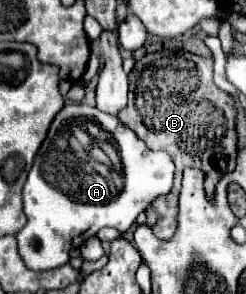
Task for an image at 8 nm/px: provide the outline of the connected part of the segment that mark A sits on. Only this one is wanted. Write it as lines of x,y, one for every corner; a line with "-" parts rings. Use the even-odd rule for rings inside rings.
67,102
67,104
63,106
63,110
53,118
53,122
51,122
51,126
49,126
49,132
47,132
47,138
43,140
43,144
41,144
37,156
35,156
33,168
31,168
31,172
29,172
29,176
27,176
27,182
25,182
25,186
23,186
23,212
25,212
25,216
27,216
27,224
25,224
25,228
17,234
19,254
23,256
23,262
25,262
31,270
51,270
51,268
59,268
59,266
63,266
63,264
69,262
69,252
71,252
73,248
81,246
89,236
95,236
101,228
113,226
113,228
119,228
119,230
125,232
125,230
135,222
135,218
137,218
153,200
157,200
159,196
167,196
167,194
171,192
171,188
173,188
173,170
175,170
175,164
173,164
173,160
171,160
171,156
169,156
167,152
153,152
153,150
149,150
149,148
143,144
143,140
141,140
131,128
127,128
119,118
115,118
115,116
111,116
111,114
105,114
105,112
101,112
97,106
89,106
89,104
85,104
85,102
79,102
79,104
-
81,122
91,122
93,126
85,128
85,126
81,126
-
81,130
85,130
85,132
89,134
91,146
85,146
83,142
79,142
79,140
81,140
81,136
79,136
-
91,148
103,150
105,156
109,158
109,166
103,164
103,162
99,162
99,160
91,154

